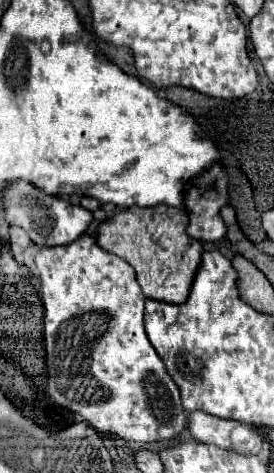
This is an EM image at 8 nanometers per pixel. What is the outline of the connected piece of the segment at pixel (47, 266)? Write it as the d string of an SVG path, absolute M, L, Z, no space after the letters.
M82 235L74 243L62 247L44 247L36 255L36 267L40 271L40 295L44 301L42 329L46 355L42 355L40 377L44 377L42 381L46 395L56 405L66 407L72 413L78 413L98 433L114 433L122 439L140 443L176 437L186 427L186 411L180 405L180 393L176 383L166 373L162 359L158 357L158 353L154 351L144 333L142 315L146 297L136 283L134 269L120 257L100 249L94 243L94 237L90 235Z

